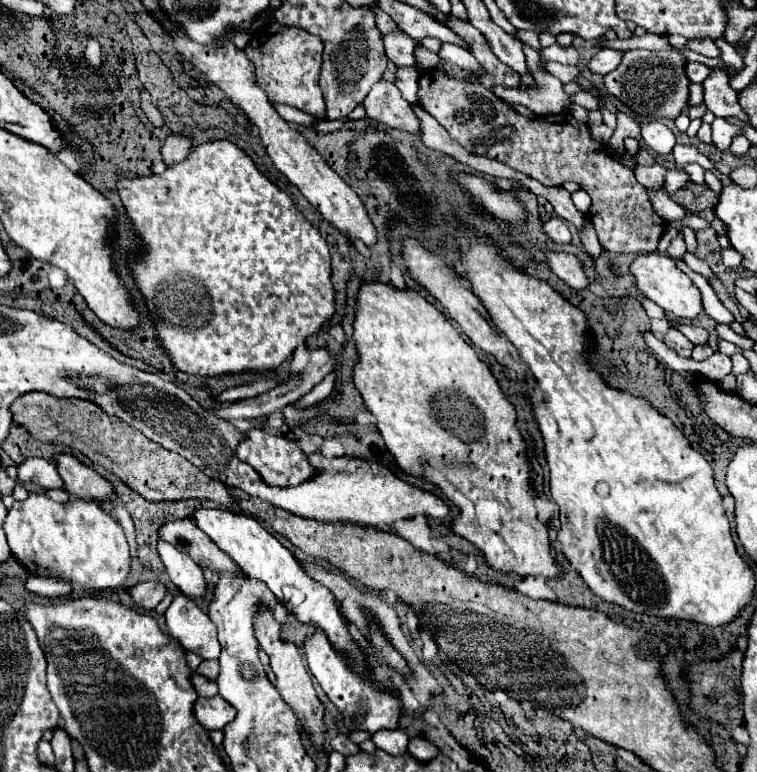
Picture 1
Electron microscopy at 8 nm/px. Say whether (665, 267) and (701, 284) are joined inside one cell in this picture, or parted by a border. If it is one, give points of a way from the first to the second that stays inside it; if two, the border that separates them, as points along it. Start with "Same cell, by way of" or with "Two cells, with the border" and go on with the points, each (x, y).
Two cells, with the border (676, 261), (678, 268), (685, 272), (696, 285), (696, 288), (700, 290), (703, 309)

